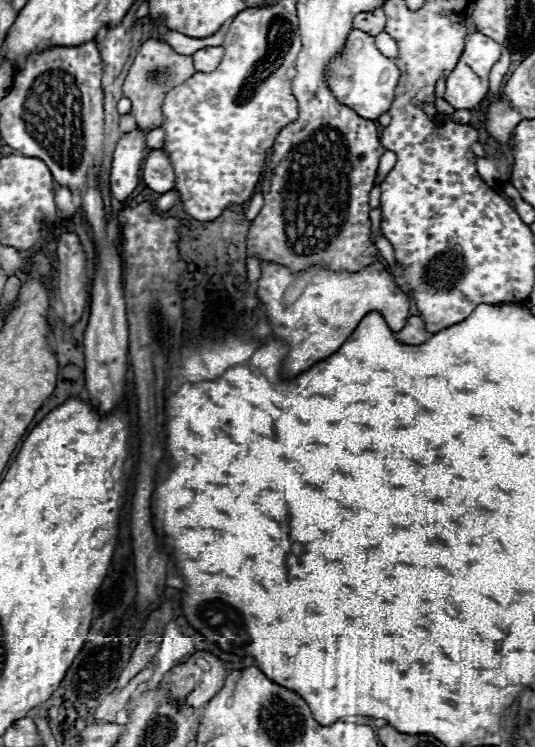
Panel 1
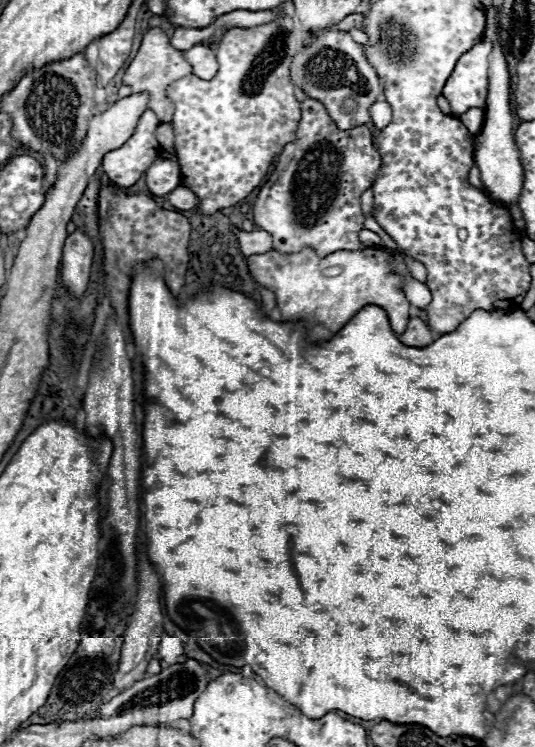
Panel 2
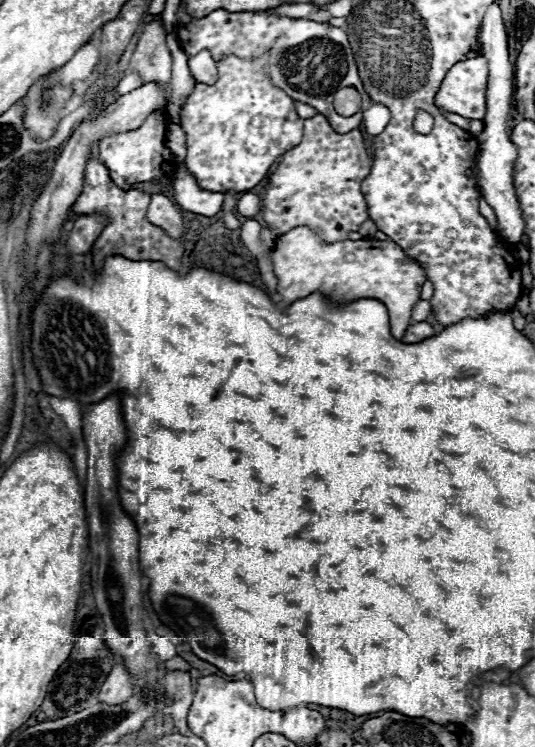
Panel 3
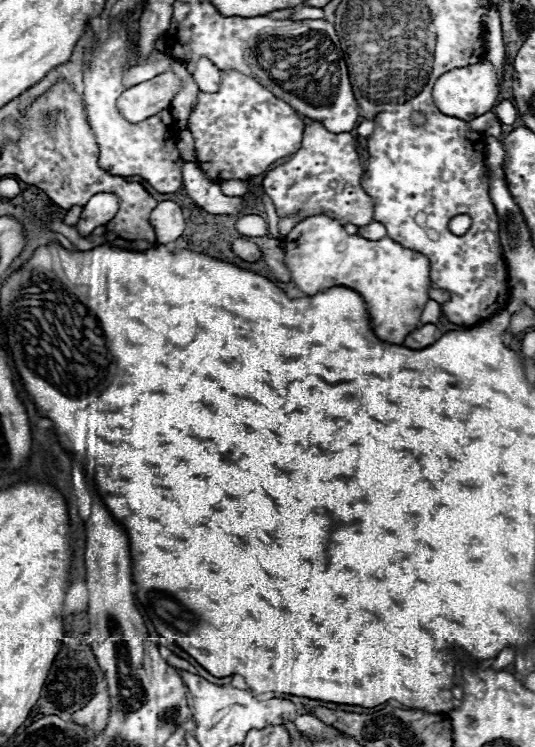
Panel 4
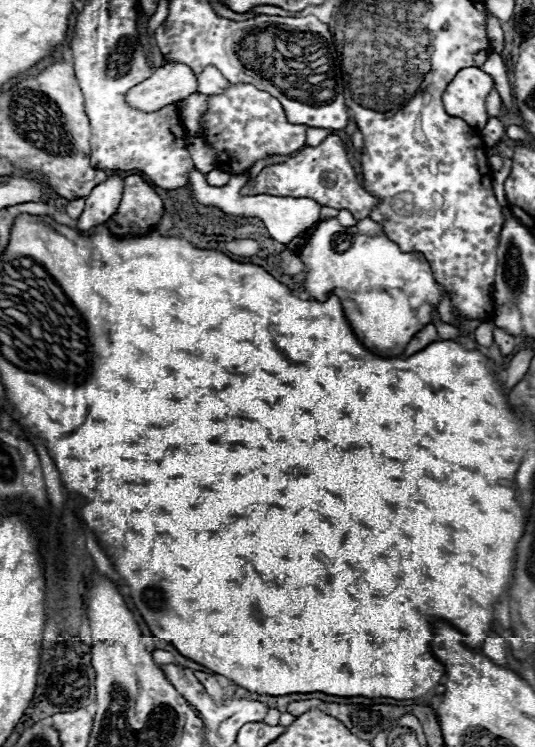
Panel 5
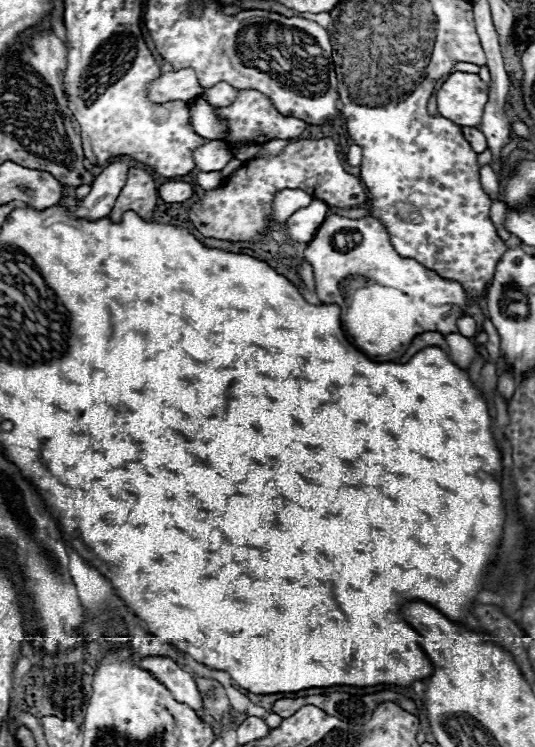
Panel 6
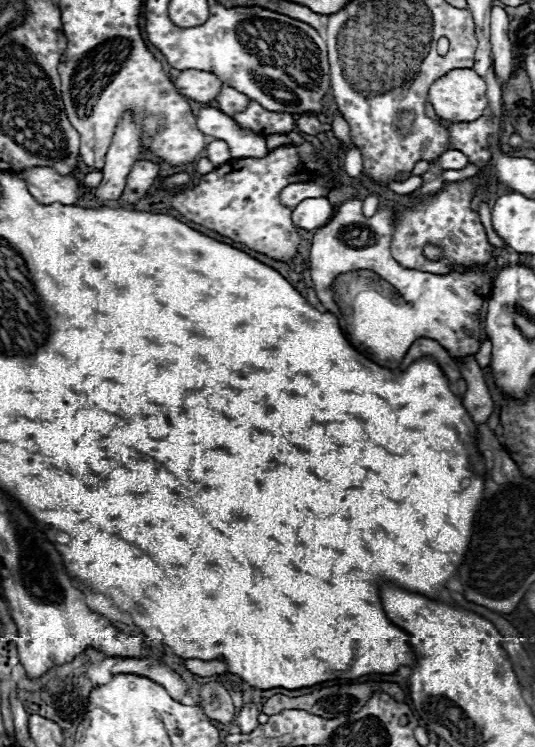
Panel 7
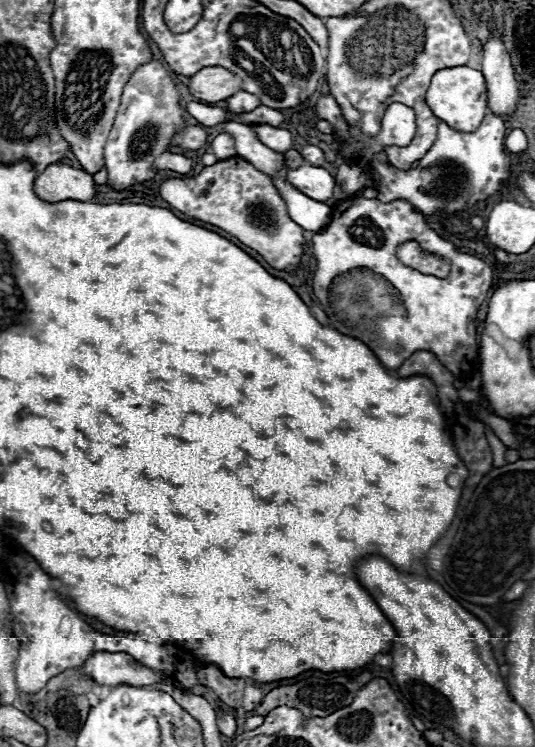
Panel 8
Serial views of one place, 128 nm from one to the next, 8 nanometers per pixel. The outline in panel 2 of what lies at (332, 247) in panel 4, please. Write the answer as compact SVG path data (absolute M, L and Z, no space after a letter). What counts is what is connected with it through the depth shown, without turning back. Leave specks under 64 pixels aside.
M362 246L362 250L332 252L326 258L318 258L312 248L302 248L296 254L270 250L266 254L250 256L248 262L252 276L262 286L274 290L282 320L306 322L310 342L332 338L332 334L336 334L360 310L360 300L368 300L368 304L384 308L396 334L404 332L408 324L410 304L402 290L402 276L392 272L386 248Z

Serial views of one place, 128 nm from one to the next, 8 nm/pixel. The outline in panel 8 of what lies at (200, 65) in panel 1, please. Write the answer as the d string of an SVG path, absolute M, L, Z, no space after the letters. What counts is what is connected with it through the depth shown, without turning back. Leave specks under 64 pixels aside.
M244 90L236 92L236 94L230 96L226 102L228 102L228 110L230 110L230 112L236 112L236 114L252 112L252 108L258 108L258 106L262 104L256 96L252 96L252 94L244 92Z

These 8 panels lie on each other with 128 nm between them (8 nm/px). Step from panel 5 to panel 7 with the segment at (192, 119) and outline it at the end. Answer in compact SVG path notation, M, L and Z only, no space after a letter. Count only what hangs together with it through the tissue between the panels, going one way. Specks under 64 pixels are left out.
M202 108L198 112L198 128L208 136L224 140L230 146L234 158L248 158L248 156L260 158L268 154L264 136L240 128L230 116L226 116L216 108Z

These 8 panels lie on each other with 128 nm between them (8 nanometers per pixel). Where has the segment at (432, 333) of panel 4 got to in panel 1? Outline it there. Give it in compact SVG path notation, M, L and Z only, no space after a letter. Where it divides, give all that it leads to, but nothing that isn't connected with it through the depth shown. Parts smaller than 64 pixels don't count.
M410 316L406 326L396 334L396 338L404 344L422 344L428 340L428 332L424 328L424 320L418 316Z

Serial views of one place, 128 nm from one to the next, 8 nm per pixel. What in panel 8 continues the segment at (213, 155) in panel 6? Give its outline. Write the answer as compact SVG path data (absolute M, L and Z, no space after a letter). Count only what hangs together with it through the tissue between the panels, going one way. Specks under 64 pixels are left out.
M218 134L212 142L212 150L216 154L218 160L228 160L232 156L236 156L236 146L234 146L234 138L230 134Z

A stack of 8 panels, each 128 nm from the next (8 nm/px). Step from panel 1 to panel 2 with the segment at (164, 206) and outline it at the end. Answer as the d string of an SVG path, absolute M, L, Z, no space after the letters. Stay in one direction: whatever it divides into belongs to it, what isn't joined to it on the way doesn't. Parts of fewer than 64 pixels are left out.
M178 184L178 186L168 194L168 200L170 200L170 204L172 204L174 208L178 208L178 210L192 210L192 212L198 210L198 196L196 196L190 188L186 188L184 184Z

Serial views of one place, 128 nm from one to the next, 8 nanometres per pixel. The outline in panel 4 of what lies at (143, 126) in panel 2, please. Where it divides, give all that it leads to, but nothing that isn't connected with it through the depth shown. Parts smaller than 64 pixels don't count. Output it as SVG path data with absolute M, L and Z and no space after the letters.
M110 20L108 38L104 42L94 42L92 50L86 56L84 70L84 100L90 118L90 126L96 132L96 140L100 146L98 166L114 176L142 176L148 184L160 194L172 194L182 188L182 166L180 152L176 148L176 120L170 110L160 112L142 122L128 122L120 116L116 108L116 100L122 94L122 72L130 68L130 42L128 42L128 26L124 20Z

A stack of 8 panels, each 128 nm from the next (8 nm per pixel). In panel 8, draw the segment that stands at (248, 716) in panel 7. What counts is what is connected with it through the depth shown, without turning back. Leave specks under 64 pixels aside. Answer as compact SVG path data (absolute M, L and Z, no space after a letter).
M248 682L246 688L244 688L244 706L242 706L242 710L252 712L260 704L262 698L264 698L264 692L260 690L260 686L256 686L254 682Z

